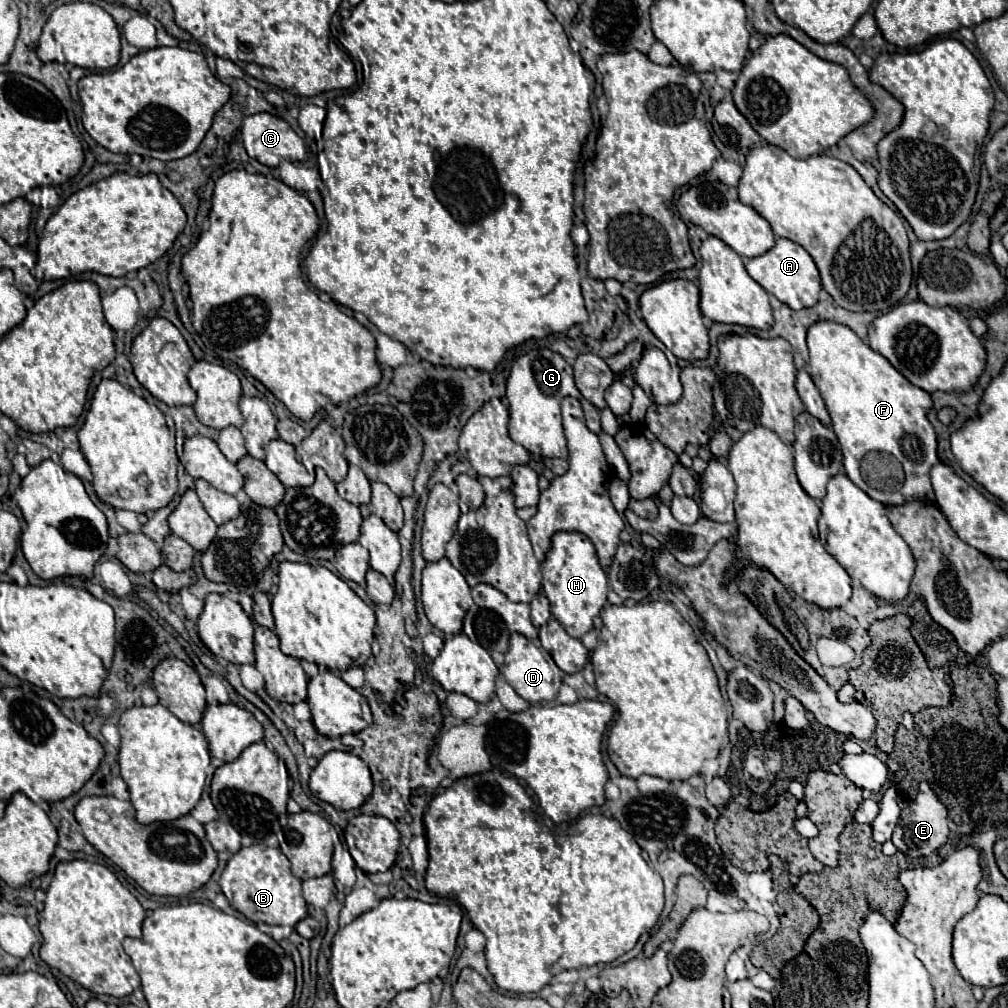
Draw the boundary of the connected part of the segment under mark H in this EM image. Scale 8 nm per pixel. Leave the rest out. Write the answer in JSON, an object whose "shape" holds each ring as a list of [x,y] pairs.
{"shape":[[[559,531],[551,537],[551,549],[541,563],[543,589],[551,603],[551,615],[571,633],[571,637],[581,637],[593,629],[593,621],[607,603],[607,575],[597,561],[595,547],[591,539],[583,533]]]}

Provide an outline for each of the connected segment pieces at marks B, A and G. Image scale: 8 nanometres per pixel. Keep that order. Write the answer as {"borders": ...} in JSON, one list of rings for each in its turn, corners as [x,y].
{"borders":[[[[267,845],[241,847],[235,853],[219,879],[221,892],[229,899],[231,907],[243,913],[253,923],[267,925],[289,925],[295,927],[307,917],[307,903],[301,893],[301,879],[291,873],[291,863],[287,857]]],[[[777,239],[775,247],[769,249],[767,253],[753,257],[753,259],[743,259],[747,273],[771,295],[775,295],[781,303],[789,305],[791,309],[805,309],[813,307],[817,301],[817,295],[821,291],[821,277],[819,271],[811,259],[811,255],[797,243],[789,239]]],[[[533,349],[519,357],[511,373],[507,377],[507,401],[509,401],[509,437],[523,445],[529,453],[541,457],[567,457],[567,443],[561,425],[561,411],[559,403],[563,397],[577,397],[583,413],[585,423],[593,433],[601,431],[599,423],[599,409],[595,409],[575,387],[573,383],[573,367],[555,351],[551,349]]]]}

